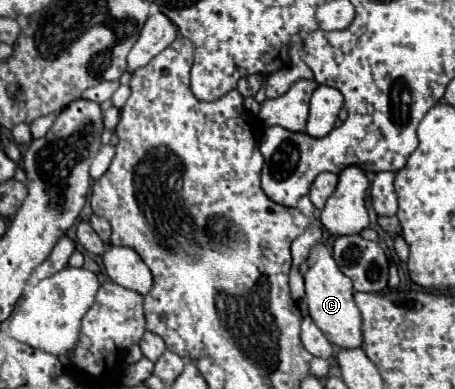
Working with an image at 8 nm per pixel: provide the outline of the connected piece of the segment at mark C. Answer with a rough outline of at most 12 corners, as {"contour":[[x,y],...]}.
{"contour":[[322,244],[304,274],[314,324],[330,344],[362,348],[352,280]]}

